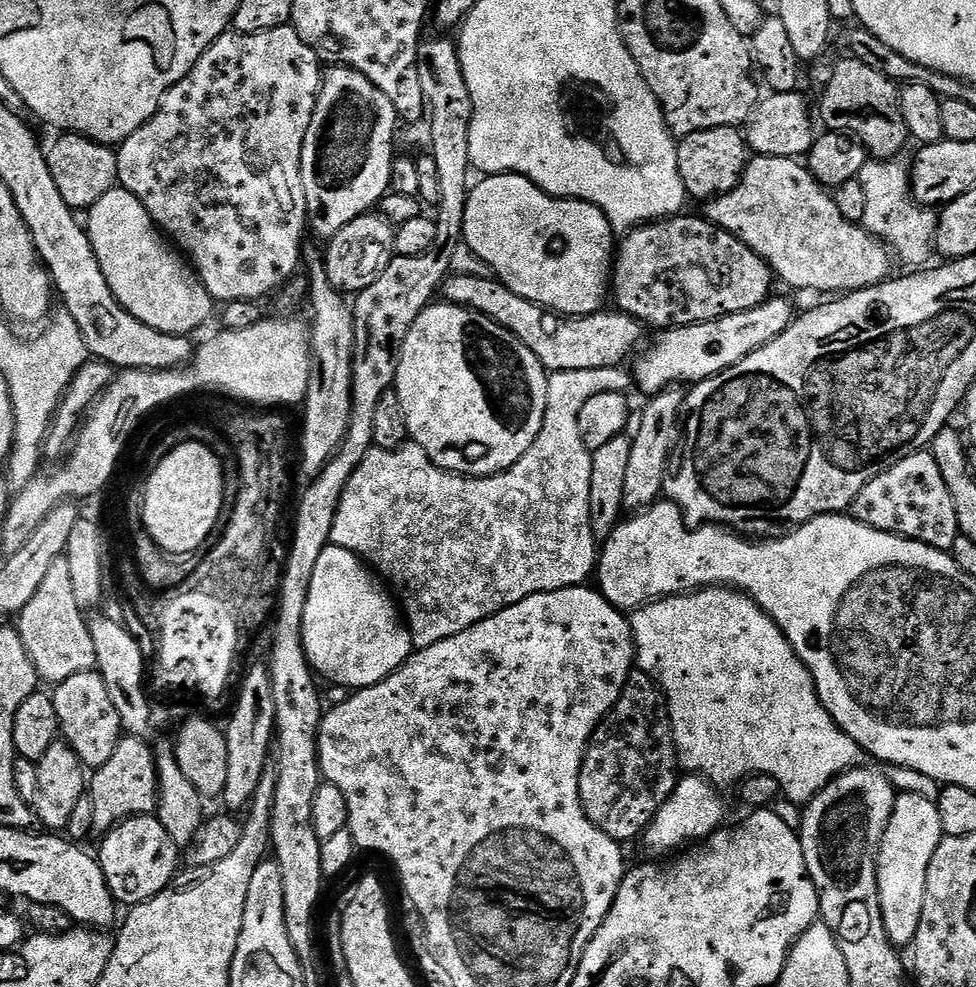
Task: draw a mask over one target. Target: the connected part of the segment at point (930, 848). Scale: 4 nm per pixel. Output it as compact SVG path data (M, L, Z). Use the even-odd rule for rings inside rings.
M909 792L897 795L886 834L880 843L880 853L876 856L880 909L888 941L893 946L911 945L912 939L918 934L922 902L926 898L926 874L930 870L930 858L934 858L934 850L938 850L944 837L942 818L938 814L935 800Z

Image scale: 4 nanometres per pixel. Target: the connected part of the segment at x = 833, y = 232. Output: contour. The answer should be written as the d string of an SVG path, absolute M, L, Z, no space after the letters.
M757 156L748 161L744 177L726 194L707 201L706 219L722 230L734 234L754 254L758 254L772 267L773 273L780 276L792 288L809 288L812 292L832 292L828 294L847 294L860 292L883 284L893 275L893 257L889 249L876 237L871 236L867 227L851 224L838 210L833 193L817 182L812 171L799 159L787 156Z

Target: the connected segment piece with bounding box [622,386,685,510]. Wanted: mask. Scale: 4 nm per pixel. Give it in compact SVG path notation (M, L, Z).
M679 387L667 388L665 392L655 393L652 400L644 408L644 413L640 416L640 425L632 436L630 446L630 463L626 469L626 479L622 490L622 502L625 509L643 510L659 501L664 496L664 475L668 472L668 457L672 455L672 449L678 439L678 429L682 424L682 413L684 410L685 393Z

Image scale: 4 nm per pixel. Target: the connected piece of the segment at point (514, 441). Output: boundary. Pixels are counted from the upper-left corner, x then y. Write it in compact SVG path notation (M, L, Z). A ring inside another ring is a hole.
M433 302L418 314L400 351L394 391L402 402L411 443L422 446L439 468L460 476L497 476L534 446L546 414L549 373L518 337L471 308Z

